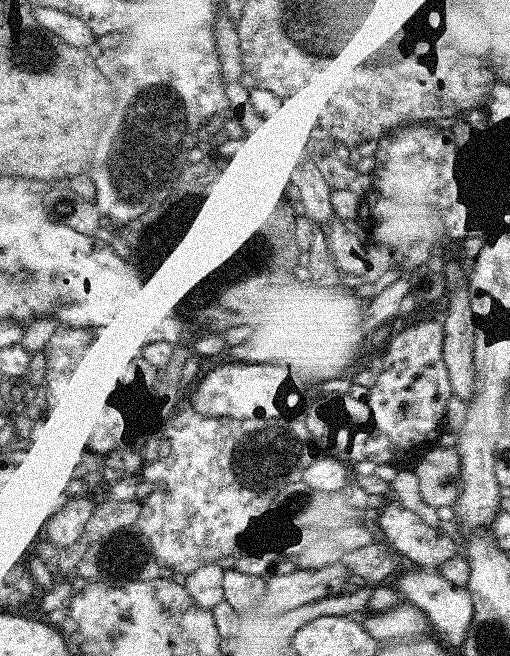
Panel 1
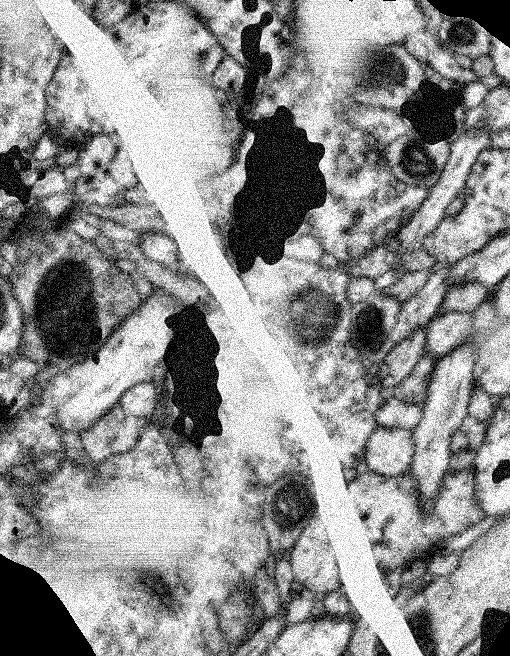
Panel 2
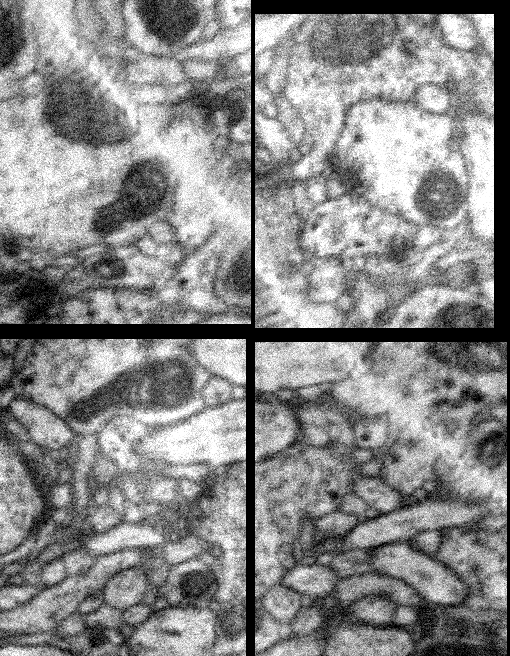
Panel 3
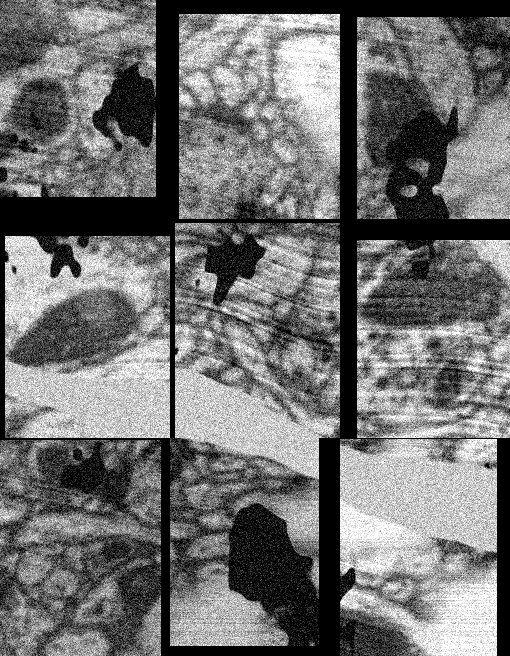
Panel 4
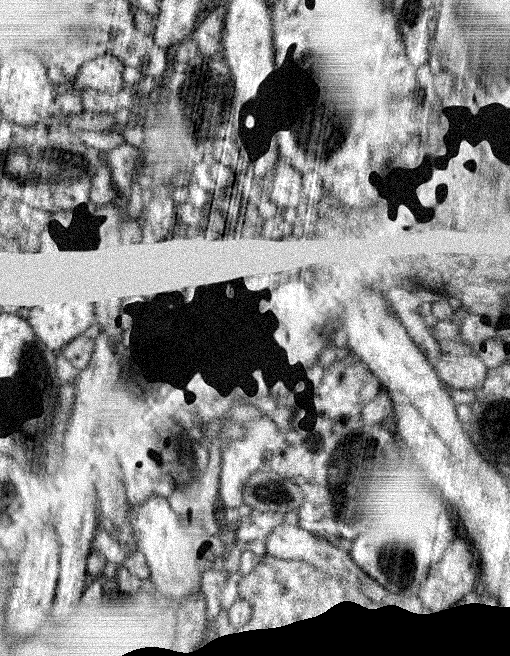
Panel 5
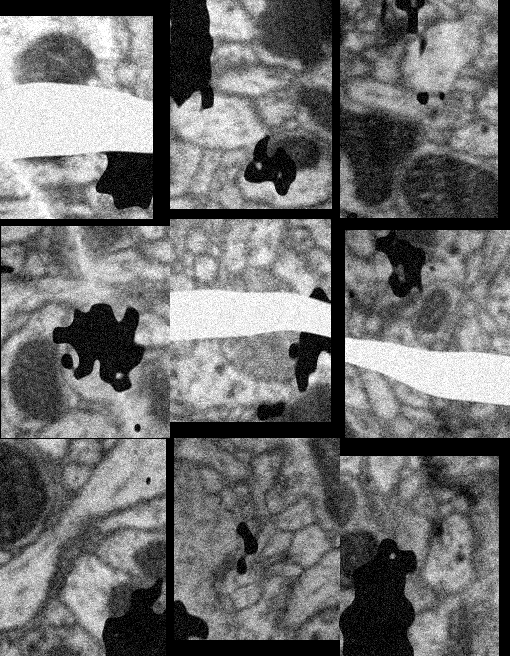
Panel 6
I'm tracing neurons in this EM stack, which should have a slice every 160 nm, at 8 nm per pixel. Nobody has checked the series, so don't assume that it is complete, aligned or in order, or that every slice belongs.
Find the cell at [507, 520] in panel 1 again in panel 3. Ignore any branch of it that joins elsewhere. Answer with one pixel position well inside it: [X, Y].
[499, 569]

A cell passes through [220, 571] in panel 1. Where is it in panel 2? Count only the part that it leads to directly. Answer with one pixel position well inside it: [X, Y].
[390, 452]

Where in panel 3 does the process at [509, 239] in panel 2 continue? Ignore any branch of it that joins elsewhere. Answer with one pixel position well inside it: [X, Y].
[435, 582]

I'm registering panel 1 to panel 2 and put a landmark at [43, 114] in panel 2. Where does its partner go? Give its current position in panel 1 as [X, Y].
[366, 137]

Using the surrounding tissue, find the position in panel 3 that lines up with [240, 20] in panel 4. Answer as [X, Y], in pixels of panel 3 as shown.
[288, 74]

